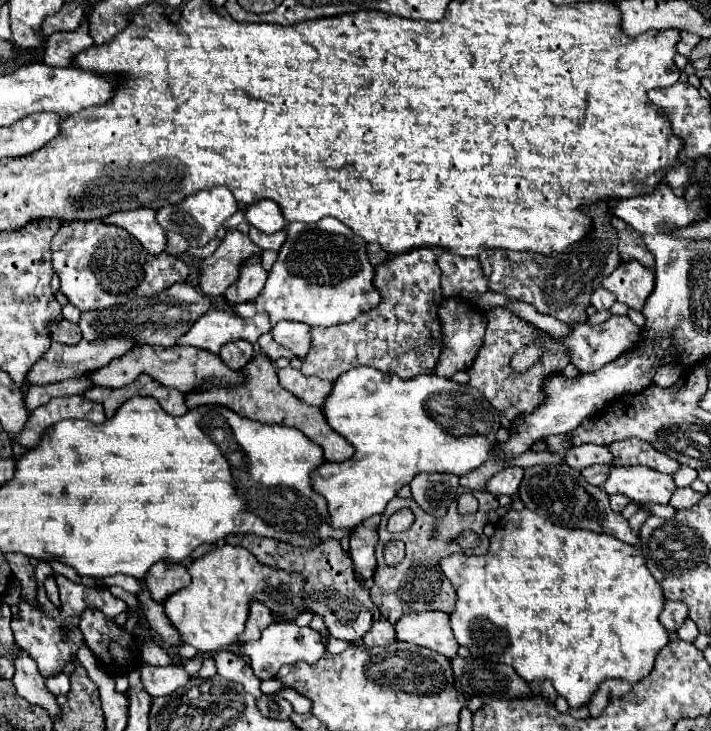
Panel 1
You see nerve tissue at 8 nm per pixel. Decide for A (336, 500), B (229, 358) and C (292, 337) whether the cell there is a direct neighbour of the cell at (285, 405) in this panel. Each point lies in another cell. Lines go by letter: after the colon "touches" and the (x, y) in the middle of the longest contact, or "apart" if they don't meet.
A: touches (341, 435)
B: touches (247, 363)
C: apart

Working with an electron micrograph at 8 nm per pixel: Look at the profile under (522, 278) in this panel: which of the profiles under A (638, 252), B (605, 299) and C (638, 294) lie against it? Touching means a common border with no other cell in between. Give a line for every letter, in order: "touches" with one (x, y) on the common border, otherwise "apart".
A: touches (617, 238)
B: touches (593, 292)
C: touches (610, 273)

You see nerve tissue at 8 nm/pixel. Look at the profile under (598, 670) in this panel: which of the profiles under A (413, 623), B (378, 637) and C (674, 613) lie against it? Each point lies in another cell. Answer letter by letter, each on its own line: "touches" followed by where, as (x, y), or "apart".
A: touches (453, 630)
B: apart
C: touches (661, 621)

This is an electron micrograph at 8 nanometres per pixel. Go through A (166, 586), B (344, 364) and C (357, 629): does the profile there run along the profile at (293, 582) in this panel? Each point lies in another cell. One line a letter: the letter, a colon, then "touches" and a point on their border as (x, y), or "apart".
A: touches (184, 587)
B: apart
C: touches (274, 567)

